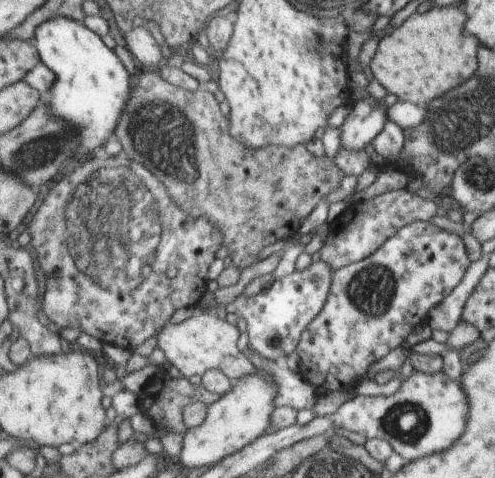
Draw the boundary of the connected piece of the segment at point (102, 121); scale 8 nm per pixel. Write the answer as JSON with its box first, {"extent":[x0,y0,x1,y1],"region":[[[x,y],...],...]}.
{"extent":[35,16,135,165],"region":[[[63,16],[47,20],[37,30],[35,42],[41,52],[42,61],[51,66],[58,75],[54,91],[46,96],[47,103],[56,116],[75,124],[78,130],[82,131],[84,142],[76,156],[77,164],[81,165],[95,159],[93,151],[103,147],[113,137],[113,131],[116,130],[115,133],[120,131],[123,112],[126,111],[126,105],[135,89],[131,86],[134,83],[133,74],[125,68],[121,57],[114,49],[103,41],[102,35],[92,30],[85,22],[77,21],[75,18]]]}

